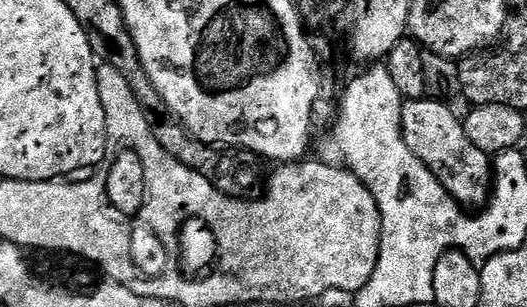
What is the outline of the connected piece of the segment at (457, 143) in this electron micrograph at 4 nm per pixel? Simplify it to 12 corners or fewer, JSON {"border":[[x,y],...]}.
{"border":[[408,100],[405,146],[464,209],[493,187],[450,103]]}

